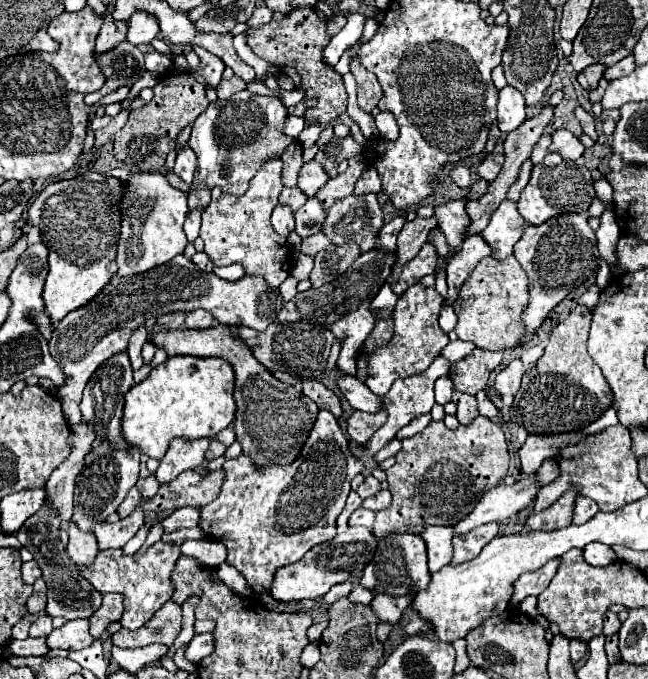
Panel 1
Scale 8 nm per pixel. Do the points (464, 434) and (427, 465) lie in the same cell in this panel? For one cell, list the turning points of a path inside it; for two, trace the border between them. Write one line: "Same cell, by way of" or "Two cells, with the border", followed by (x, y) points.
Same cell, by way of (442, 446)

